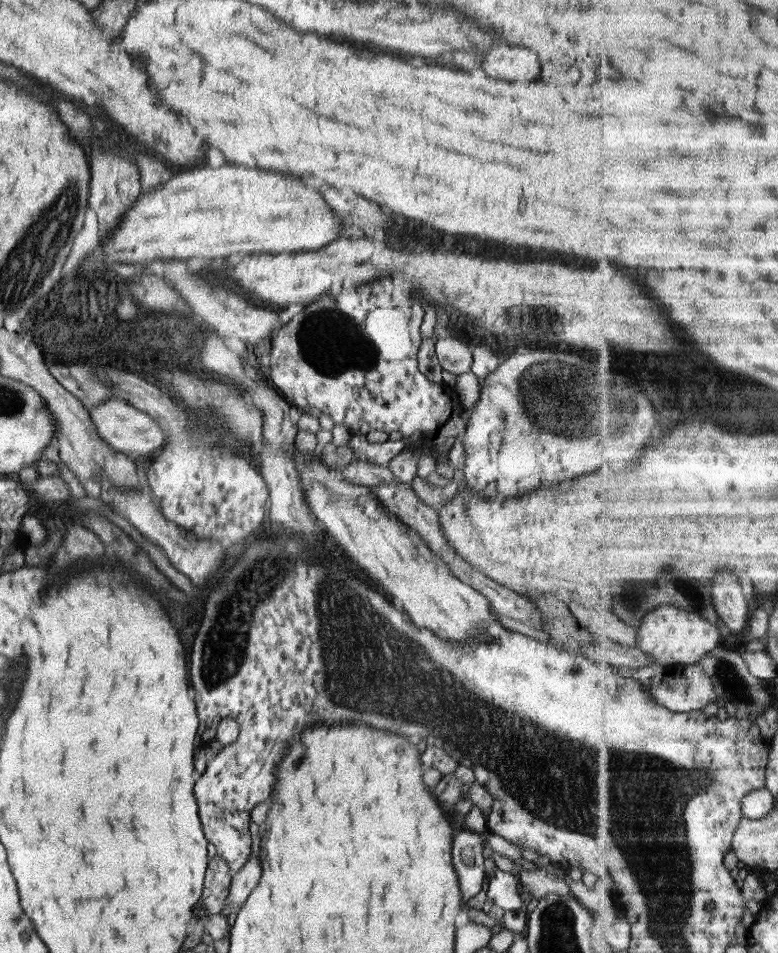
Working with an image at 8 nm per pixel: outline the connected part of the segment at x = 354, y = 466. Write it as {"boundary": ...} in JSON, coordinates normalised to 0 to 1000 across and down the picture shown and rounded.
{"boundary":[[[454,484],[437,492],[443,503],[452,508],[478,511],[485,508],[513,508],[509,498],[497,490],[497,488],[483,488],[473,484]]]}

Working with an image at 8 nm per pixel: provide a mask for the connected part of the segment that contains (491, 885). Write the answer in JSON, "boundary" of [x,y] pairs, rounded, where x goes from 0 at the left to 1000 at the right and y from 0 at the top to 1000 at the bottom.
{"boundary":[[[640,910],[632,915],[625,930],[626,943],[649,956],[666,955],[672,949],[667,920],[661,916],[649,915]]]}

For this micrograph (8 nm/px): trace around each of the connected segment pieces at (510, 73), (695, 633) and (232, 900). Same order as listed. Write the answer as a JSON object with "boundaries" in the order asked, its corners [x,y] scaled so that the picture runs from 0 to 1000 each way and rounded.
{"boundaries":[[[[635,46],[622,55],[617,69],[635,82],[648,84],[689,84],[694,64],[683,52],[668,48]]],[[[851,636],[833,644],[821,659],[821,679],[838,686],[853,699],[869,697],[895,698],[910,684],[928,678],[928,661],[902,643],[889,642],[871,636]]],[[[321,897],[311,913],[307,913],[298,920],[292,949],[296,949],[296,951],[311,951],[321,940],[324,933],[330,930],[334,920],[335,902]]]]}

